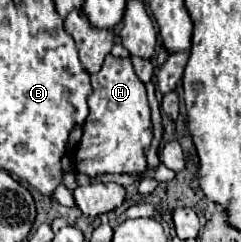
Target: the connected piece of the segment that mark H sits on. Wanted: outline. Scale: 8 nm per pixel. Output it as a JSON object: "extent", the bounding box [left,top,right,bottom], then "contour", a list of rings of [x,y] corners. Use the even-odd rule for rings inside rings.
{"extent":[75,55,153,179],"contour":[[[107,55],[103,69],[91,75],[93,91],[87,97],[89,115],[81,143],[75,151],[75,169],[89,177],[107,173],[129,173],[139,179],[147,171],[147,151],[153,141],[151,109],[145,95],[143,81],[135,75],[129,59],[117,59]]]}

